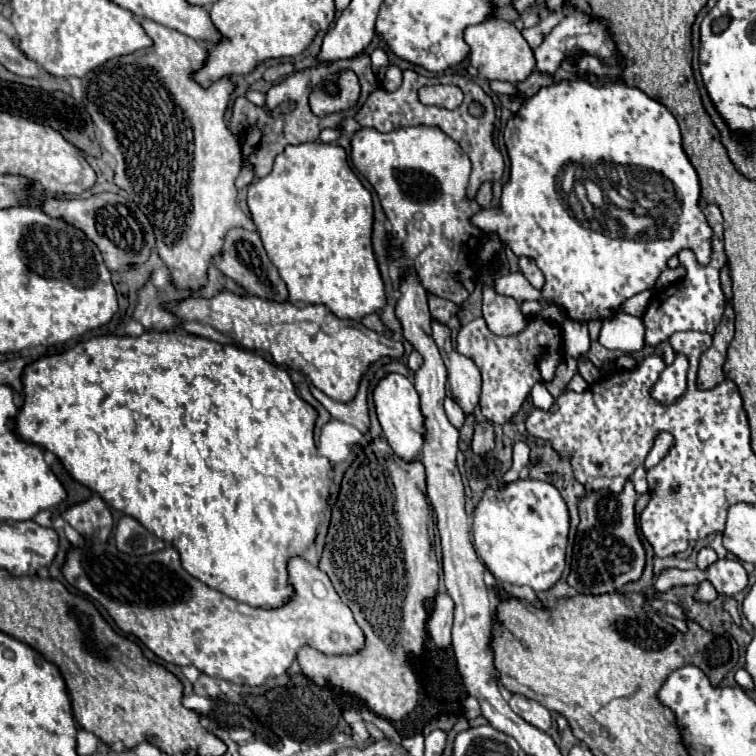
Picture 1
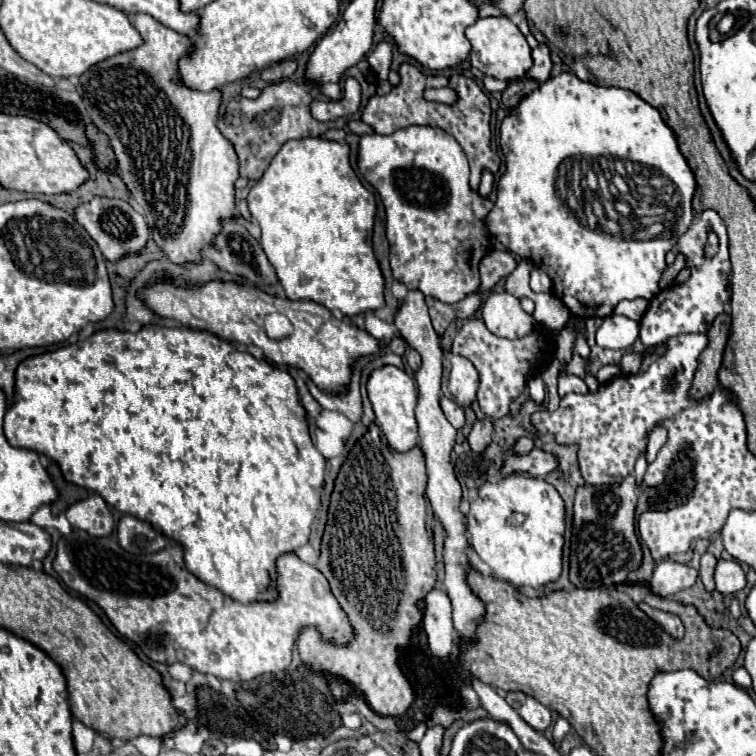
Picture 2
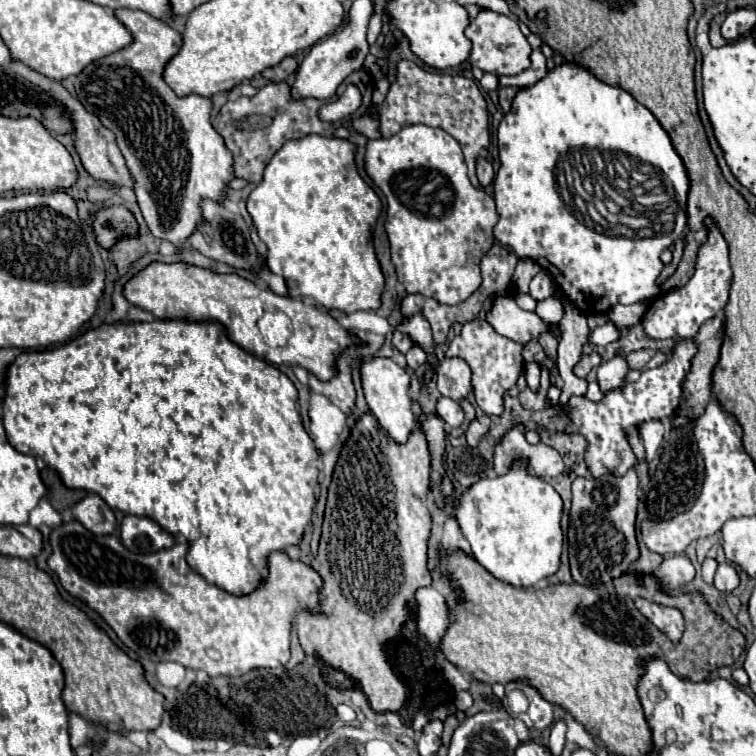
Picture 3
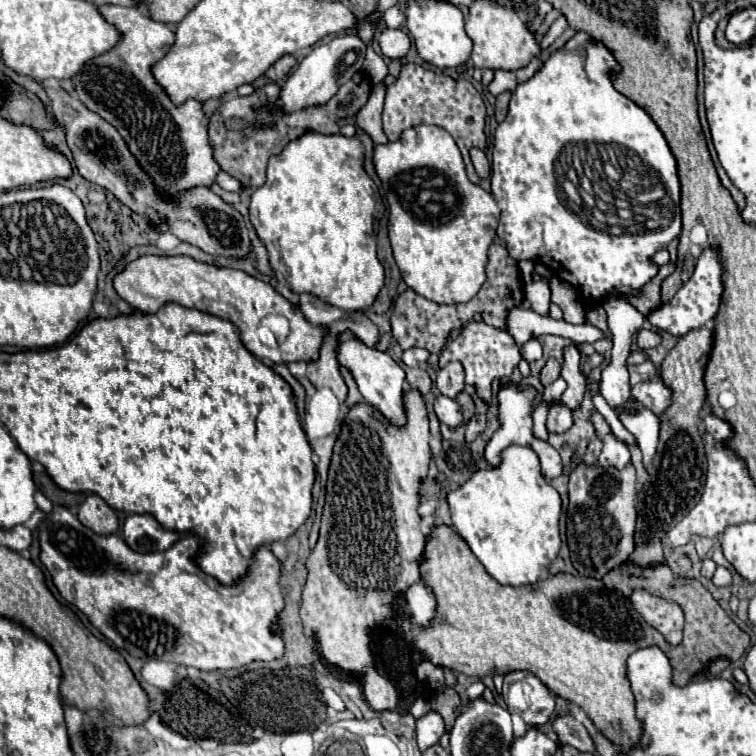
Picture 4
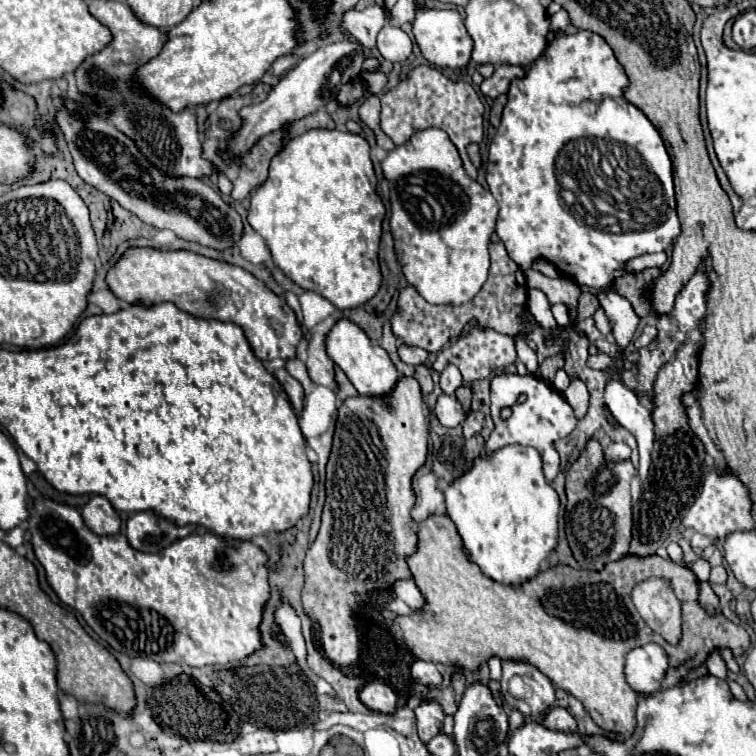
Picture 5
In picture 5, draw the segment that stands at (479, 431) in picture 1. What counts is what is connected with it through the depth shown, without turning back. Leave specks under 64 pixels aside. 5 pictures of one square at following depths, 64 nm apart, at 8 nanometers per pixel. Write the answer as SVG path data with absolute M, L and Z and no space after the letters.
M470 412L464 420L464 438L472 438L474 434L478 434L484 426L484 414L482 412Z

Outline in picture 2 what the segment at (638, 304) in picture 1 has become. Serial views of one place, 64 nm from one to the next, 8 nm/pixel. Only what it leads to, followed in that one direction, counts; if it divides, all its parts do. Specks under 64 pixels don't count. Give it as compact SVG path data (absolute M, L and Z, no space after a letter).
M646 298L622 300L622 302L616 306L614 314L622 314L622 316L628 316L628 318L632 318L632 320L640 320L642 314L644 314L644 310L646 310L646 306L648 306L648 300L646 300Z

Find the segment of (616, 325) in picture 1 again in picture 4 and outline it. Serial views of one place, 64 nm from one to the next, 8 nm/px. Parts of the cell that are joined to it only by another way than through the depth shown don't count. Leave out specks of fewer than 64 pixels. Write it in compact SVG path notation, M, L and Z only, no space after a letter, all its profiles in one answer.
M584 324L584 328L572 326L572 340L574 342L590 342L590 344L594 344L594 342L598 342L602 338L610 338L610 334L602 332L600 328L594 328L590 324Z

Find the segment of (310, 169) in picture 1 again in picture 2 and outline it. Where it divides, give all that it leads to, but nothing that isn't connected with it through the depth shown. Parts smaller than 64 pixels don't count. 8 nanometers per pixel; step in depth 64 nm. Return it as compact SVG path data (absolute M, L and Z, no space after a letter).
M326 138L290 140L274 156L264 176L250 188L248 208L262 228L260 244L276 268L288 300L312 300L328 310L356 316L384 306L384 278L372 252L372 226L376 214L374 194L364 188L348 160L350 148L344 142Z

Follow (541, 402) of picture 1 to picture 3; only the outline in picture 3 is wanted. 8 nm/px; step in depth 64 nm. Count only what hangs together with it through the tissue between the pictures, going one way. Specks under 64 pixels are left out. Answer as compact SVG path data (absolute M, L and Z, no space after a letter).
M525 363L524 376L530 390L538 392L538 388L540 388L540 366L538 366L538 363Z

